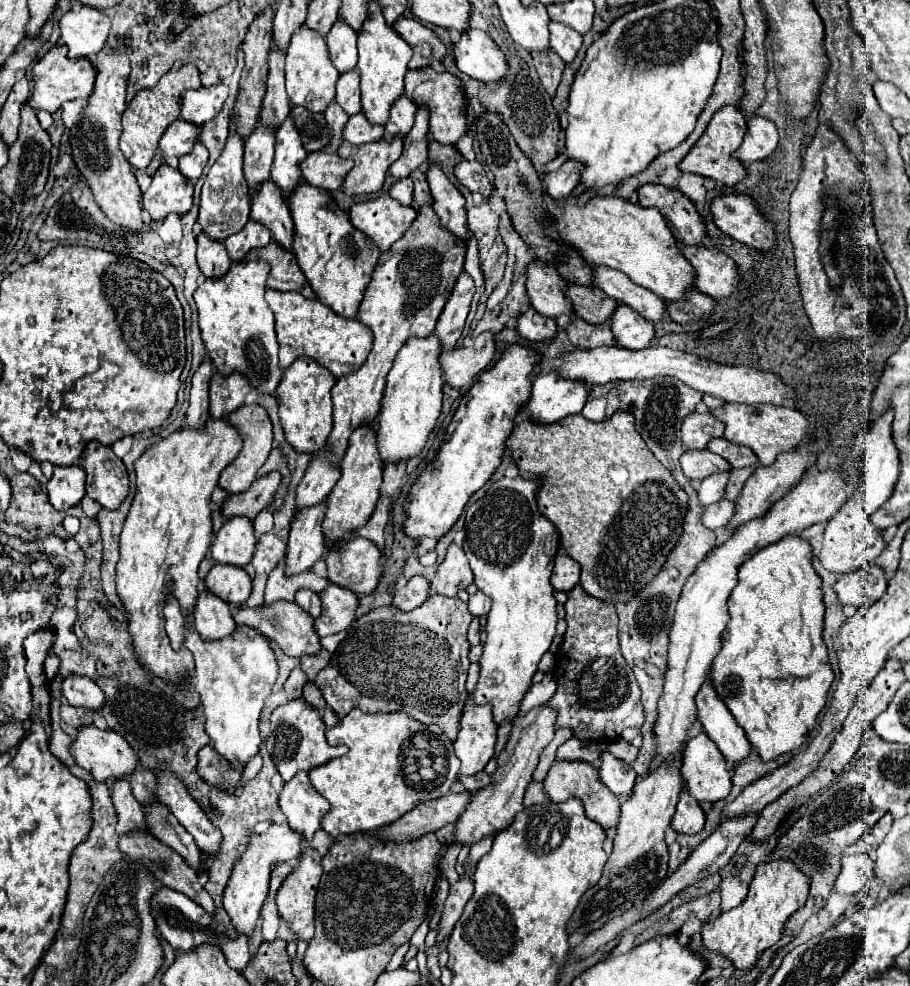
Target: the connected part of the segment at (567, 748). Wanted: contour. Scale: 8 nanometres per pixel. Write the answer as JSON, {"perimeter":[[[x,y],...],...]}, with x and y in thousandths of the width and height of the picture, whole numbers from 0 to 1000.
{"perimeter":[[[633,747],[624,749],[615,760],[613,760],[613,772],[646,772],[657,780],[657,762],[664,762],[666,754],[664,752],[637,752]]]}

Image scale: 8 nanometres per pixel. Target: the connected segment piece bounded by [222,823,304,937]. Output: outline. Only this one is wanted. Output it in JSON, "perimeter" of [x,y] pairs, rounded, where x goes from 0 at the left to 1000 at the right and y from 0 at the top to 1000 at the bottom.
{"perimeter":[[[316,835],[310,837],[297,837],[295,843],[279,847],[273,853],[273,859],[268,863],[268,867],[264,869],[264,873],[257,877],[255,889],[248,898],[246,904],[246,922],[255,932],[255,938],[259,942],[259,946],[266,946],[270,950],[277,950],[284,930],[286,930],[286,922],[290,918],[290,912],[295,908],[295,891],[297,891],[297,883],[303,875],[308,873],[321,873],[330,867],[332,861],[332,845],[323,845],[323,841],[319,841]]]}

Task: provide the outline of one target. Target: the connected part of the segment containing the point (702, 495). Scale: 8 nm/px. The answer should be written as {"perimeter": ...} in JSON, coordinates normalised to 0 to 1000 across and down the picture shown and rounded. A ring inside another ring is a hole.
{"perimeter":[[[802,478],[798,480],[787,480],[776,484],[769,494],[767,494],[767,506],[771,512],[780,512],[787,508],[793,508],[796,504],[796,496],[798,496],[798,488],[802,484]]]}

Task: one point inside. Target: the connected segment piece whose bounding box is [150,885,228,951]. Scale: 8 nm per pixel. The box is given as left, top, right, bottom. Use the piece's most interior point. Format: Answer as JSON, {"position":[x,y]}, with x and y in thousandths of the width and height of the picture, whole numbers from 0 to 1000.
{"position":[187,922]}

